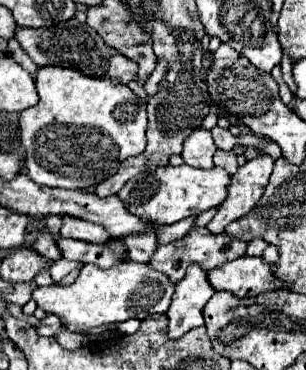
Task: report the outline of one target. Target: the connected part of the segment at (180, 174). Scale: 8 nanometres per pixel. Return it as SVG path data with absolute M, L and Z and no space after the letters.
M185 163L179 167L165 165L165 167L155 167L153 171L139 173L137 177L129 179L125 187L119 191L119 199L131 213L143 217L143 221L151 221L161 227L221 205L223 199L227 197L229 181L231 175L221 167L203 171L203 169L189 167Z

